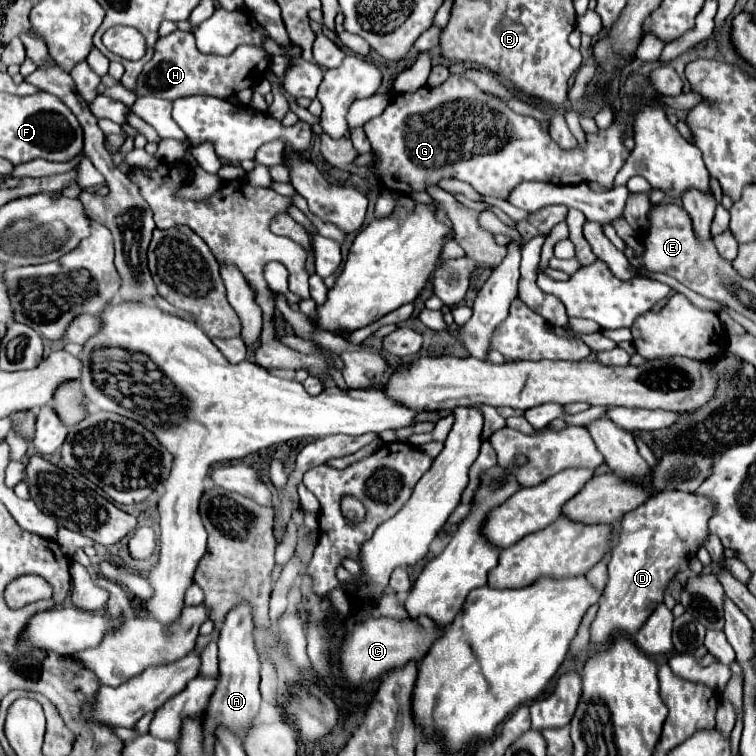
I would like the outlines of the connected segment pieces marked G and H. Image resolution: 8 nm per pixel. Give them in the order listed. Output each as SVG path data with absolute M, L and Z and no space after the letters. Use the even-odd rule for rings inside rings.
M451 75L439 87L421 87L411 95L395 95L383 115L365 123L365 133L379 157L375 169L379 171L379 181L383 187L401 195L409 195L413 191L425 191L427 185L435 185L443 177L455 177L469 183L481 195L491 195L497 199L507 199L507 193L523 181L565 185L597 181L599 185L609 187L629 157L629 151L623 145L625 131L625 117L617 113L609 129L585 133L585 145L577 145L575 149L561 149L537 119L515 113L505 101L483 93L473 81L461 75Z
M175 31L157 41L153 59L145 65L143 73L139 75L137 93L127 91L123 85L117 85L111 89L107 89L105 85L99 85L97 93L107 95L111 99L119 99L127 107L131 107L135 99L141 95L155 95L155 97L171 99L171 101L179 97L189 97L189 95L211 95L211 97L227 99L231 95L237 95L241 89L253 87L263 77L263 73L267 73L269 63L271 63L271 55L263 47L243 45L243 47L237 47L227 57L205 55L195 47L193 33Z

